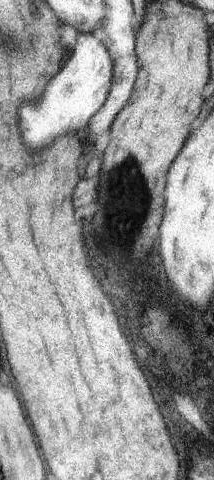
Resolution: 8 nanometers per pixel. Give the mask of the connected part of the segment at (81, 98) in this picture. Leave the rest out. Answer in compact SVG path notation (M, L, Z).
M80 33L76 45L62 66L62 72L50 80L46 92L42 92L40 102L24 102L18 108L22 120L22 138L24 146L30 152L40 152L44 146L48 148L54 140L66 136L68 132L82 133L89 120L101 110L113 86L114 60L101 40L101 35Z

